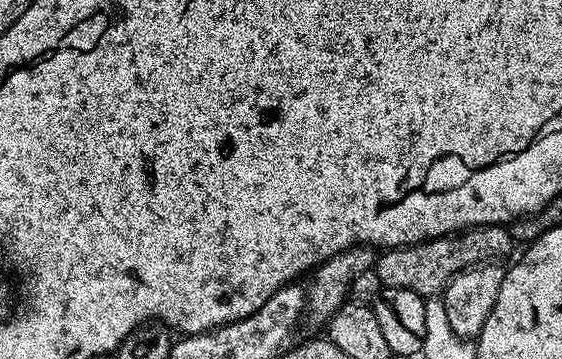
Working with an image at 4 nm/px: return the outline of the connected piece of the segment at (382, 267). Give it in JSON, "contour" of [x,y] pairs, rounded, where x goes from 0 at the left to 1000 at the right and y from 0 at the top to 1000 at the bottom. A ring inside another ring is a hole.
{"contour":[[[849,627],[843,638],[829,638],[810,655],[794,660],[770,660],[758,671],[747,671],[740,682],[706,682],[701,694],[683,694],[669,719],[669,760],[678,797],[685,805],[721,805],[737,811],[746,827],[783,827],[790,802],[808,777],[811,760],[824,749],[838,749],[863,733],[883,733],[888,716],[904,716],[911,705],[915,674],[895,627]]]}

